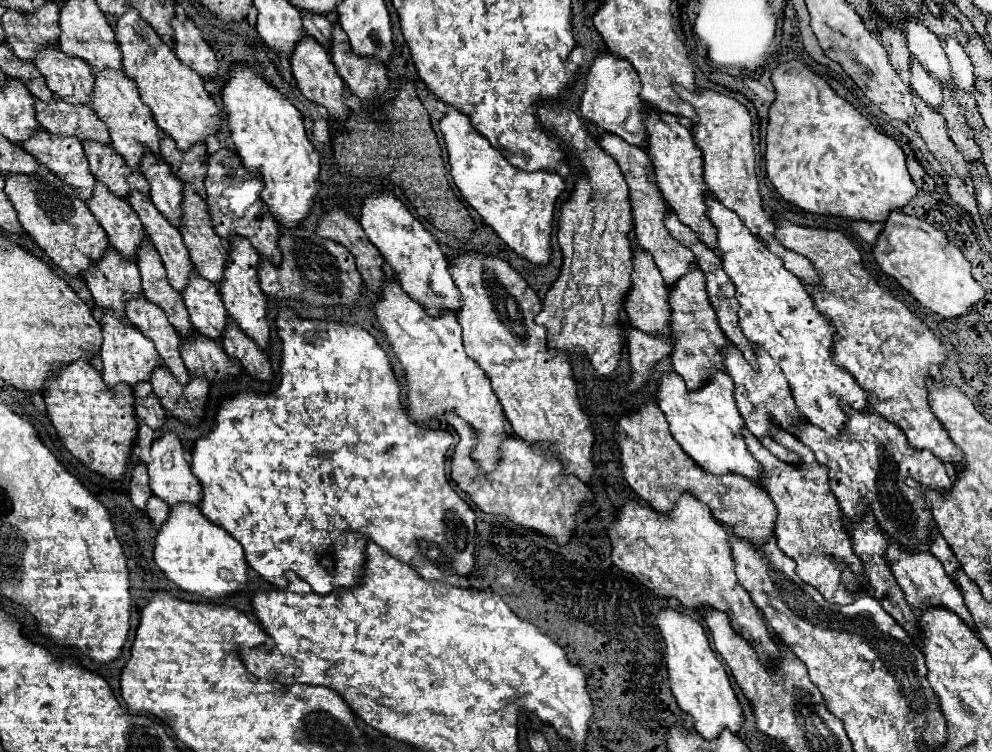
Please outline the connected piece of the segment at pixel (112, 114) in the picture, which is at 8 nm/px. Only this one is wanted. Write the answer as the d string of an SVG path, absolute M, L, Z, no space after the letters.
M123 69L93 71L93 75L95 75L95 87L91 91L91 107L99 115L99 119L105 121L115 151L119 151L125 157L125 161L129 163L129 167L133 167L133 169L141 163L141 155L145 149L159 155L159 131L155 127L151 109L147 105L143 105L143 101L137 95L135 81L131 77L127 77Z

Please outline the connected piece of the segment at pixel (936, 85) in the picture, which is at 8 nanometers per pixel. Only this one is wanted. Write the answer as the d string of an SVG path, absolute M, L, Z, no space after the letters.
M911 63L911 77L909 83L913 87L913 91L929 105L929 107L937 107L941 109L943 105L943 91L941 91L941 83L939 79L935 79L931 73L927 73L919 63Z

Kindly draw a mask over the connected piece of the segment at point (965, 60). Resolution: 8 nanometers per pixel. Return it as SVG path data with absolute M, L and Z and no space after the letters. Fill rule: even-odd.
M945 39L943 47L945 47L945 53L947 53L949 63L951 63L951 73L953 73L955 85L961 87L963 91L975 95L975 75L973 75L973 67L971 67L971 61L969 61L969 55L953 39Z

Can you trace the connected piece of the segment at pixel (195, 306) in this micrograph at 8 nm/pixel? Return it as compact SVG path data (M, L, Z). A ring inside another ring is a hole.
M191 271L193 275L189 277L183 299L191 317L191 323L197 331L203 335L209 335L213 339L221 339L223 329L225 329L225 317L227 311L223 307L223 301L219 299L219 291L215 283L203 279L199 271Z

